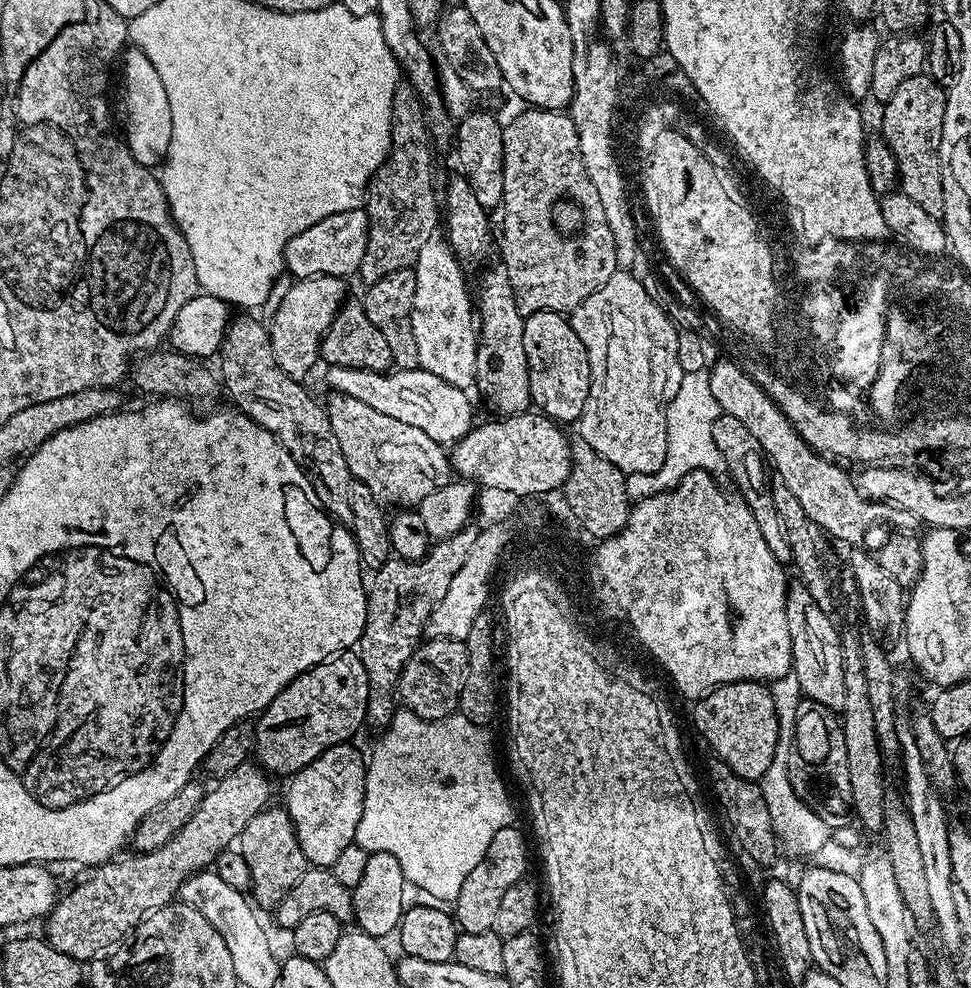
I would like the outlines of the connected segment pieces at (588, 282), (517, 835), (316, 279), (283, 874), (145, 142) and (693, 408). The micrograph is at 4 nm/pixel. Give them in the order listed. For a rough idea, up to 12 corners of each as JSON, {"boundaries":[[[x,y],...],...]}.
{"boundaries":[[[567,111],[503,125],[499,263],[568,314],[618,270]],[[509,826],[462,882],[460,932],[492,931],[498,906],[525,879],[528,840]],[[343,276],[291,282],[267,330],[278,366],[304,378],[346,299]],[[283,807],[254,814],[238,851],[274,910],[309,868]],[[125,47],[122,132],[139,164],[168,154],[172,115],[154,62]],[[686,372],[664,409],[666,456],[629,472],[635,502],[673,488],[696,468],[719,473],[708,372]]]}

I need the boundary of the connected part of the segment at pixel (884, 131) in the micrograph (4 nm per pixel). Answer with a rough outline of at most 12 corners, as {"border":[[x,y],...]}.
{"border":[[906,78],[879,135],[899,191],[940,218],[946,88]]}

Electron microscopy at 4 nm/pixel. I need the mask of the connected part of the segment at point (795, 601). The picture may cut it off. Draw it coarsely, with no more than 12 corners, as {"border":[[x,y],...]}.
{"border":[[804,583],[786,618],[791,675],[811,703],[846,702],[844,642]]}

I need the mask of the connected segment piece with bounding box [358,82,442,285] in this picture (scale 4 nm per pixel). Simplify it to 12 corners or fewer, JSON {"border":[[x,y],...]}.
{"border":[[397,84],[390,150],[366,189],[365,285],[437,235],[434,141]]}

